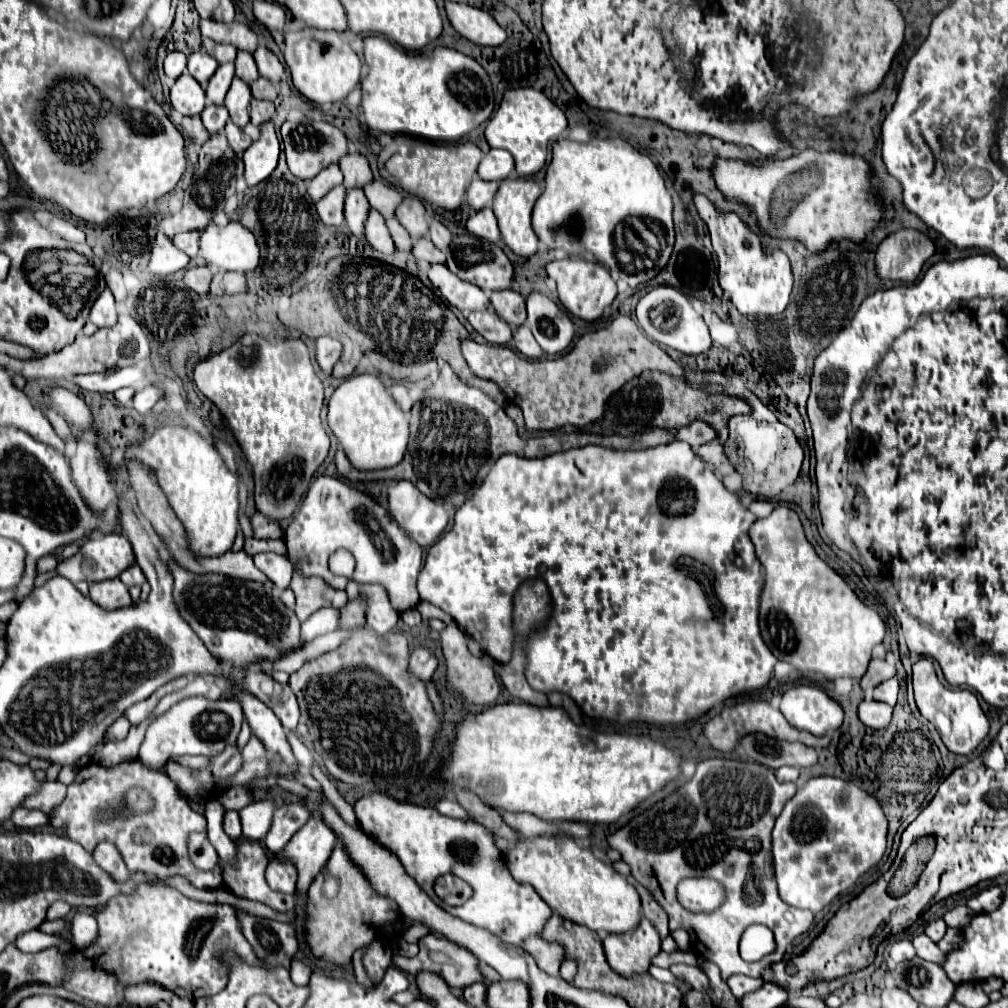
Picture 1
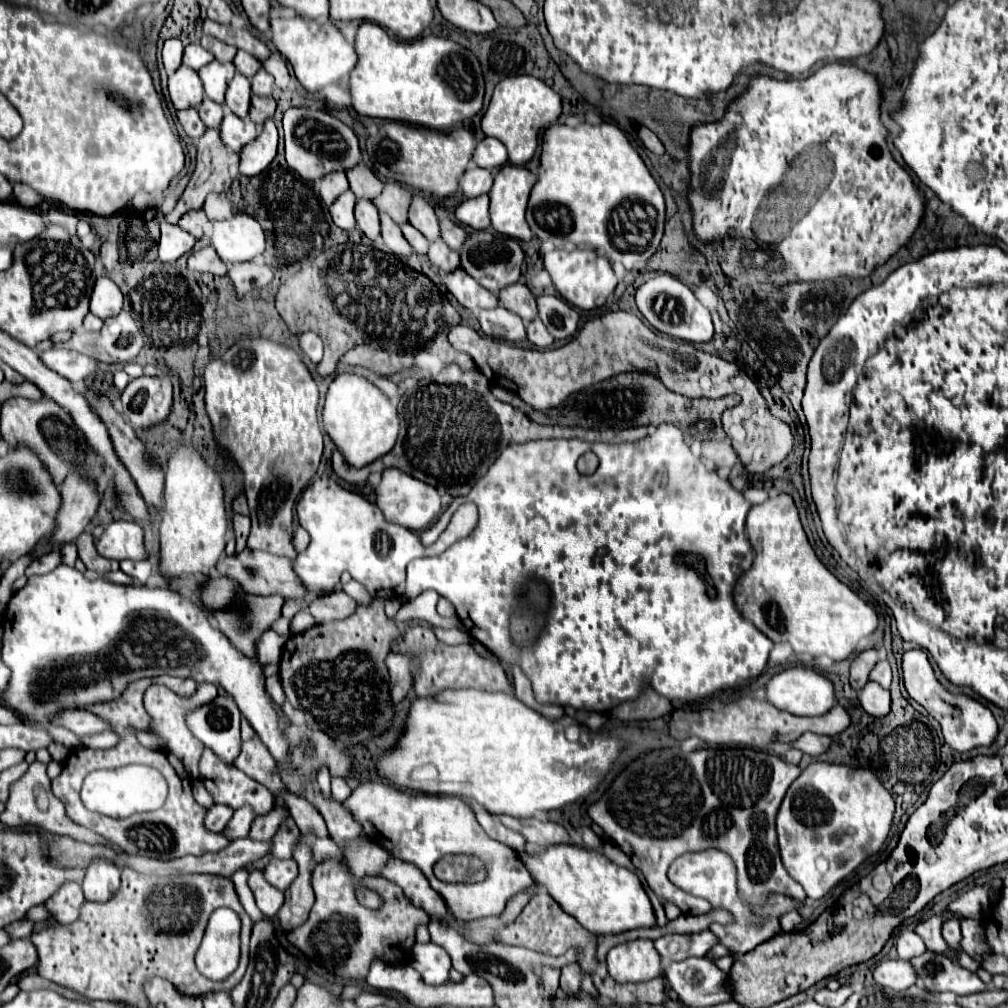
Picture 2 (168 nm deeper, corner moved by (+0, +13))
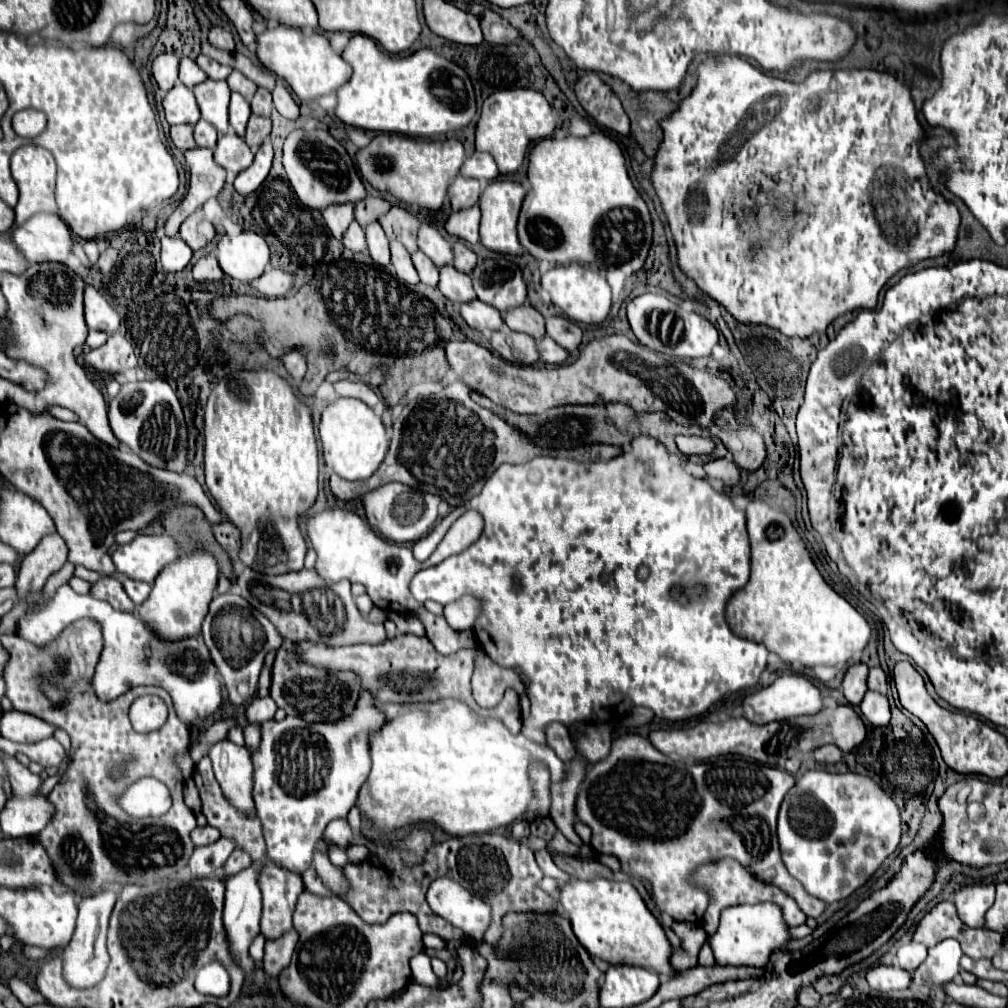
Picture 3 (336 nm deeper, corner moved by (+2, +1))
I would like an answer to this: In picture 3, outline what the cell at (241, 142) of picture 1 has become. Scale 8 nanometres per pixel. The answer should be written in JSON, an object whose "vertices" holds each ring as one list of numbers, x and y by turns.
{"vertices":[[228,131,226,135,222,135,218,139,218,145,214,149,214,161,220,167,224,167,226,171,240,173,246,167,250,167,252,159,254,159,254,155,252,155,250,147,244,143,244,139,234,135,234,131]]}

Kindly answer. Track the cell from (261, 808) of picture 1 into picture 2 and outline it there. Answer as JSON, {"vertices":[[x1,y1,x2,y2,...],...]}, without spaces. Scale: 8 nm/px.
{"vertices":[[244,805,240,809,234,811,234,817,232,821,228,823,228,829,224,831,224,835,228,839,240,839,240,837,246,837,250,827,252,827,252,819,256,819,256,813,250,805]]}

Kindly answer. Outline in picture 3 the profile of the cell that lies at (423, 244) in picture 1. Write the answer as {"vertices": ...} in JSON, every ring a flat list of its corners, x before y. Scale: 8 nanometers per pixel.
{"vertices":[[446,265,446,267,440,269,440,285,438,285,438,289,452,303,468,303,468,301,474,301,474,297,476,297,470,275,460,273,452,265]]}

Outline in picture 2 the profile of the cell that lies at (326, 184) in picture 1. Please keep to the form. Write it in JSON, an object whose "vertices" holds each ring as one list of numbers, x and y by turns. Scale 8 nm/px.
{"vertices":[[334,171,332,175,324,175,324,179,318,181,318,191,326,205,330,205,336,199,336,195,344,193,346,189,348,189,348,181,344,171]]}

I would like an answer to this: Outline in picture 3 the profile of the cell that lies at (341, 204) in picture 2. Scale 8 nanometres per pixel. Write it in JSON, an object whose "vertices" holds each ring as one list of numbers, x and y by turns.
{"vertices":[[354,221,348,231,344,233,344,239,342,239,344,247,354,251,354,253,362,253,366,251,366,235,364,235,364,229]]}

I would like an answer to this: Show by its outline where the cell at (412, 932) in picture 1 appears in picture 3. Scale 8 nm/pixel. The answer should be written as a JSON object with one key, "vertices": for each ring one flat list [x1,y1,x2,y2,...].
{"vertices":[[418,953,416,957,412,957,410,967,412,967,412,977,416,983,422,983,431,988,439,985,440,980,434,975,434,971,430,967,430,957,426,953]]}

